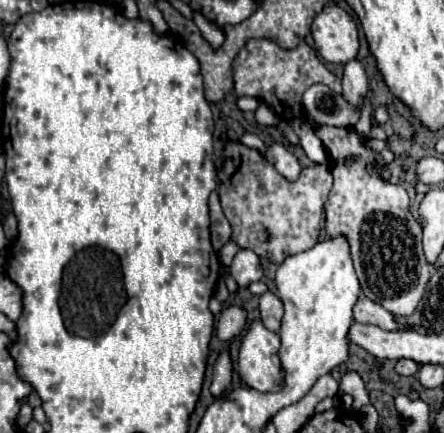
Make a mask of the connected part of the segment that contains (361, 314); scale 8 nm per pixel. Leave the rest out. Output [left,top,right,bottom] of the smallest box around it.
[354,296,412,330]

